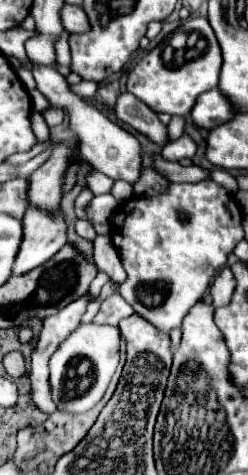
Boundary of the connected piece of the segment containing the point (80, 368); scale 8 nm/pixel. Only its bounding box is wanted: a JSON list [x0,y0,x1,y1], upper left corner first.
[49,325,119,413]

